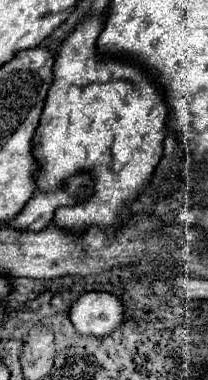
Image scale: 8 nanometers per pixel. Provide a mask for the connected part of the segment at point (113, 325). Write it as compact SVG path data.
M87 292L75 300L69 320L85 338L103 340L125 324L123 300L111 292Z

